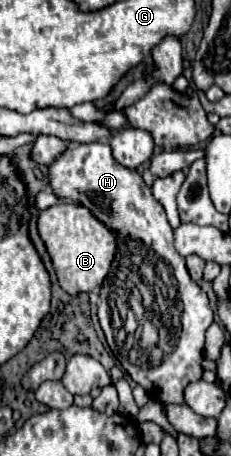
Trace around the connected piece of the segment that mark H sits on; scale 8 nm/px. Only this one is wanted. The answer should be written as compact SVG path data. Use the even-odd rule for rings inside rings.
M104 141L86 145L70 143L70 147L50 165L50 187L58 199L88 207L94 217L98 217L118 237L118 251L112 261L112 269L102 283L98 303L98 319L116 359L128 371L128 375L146 389L148 397L160 403L184 405L184 387L202 377L200 363L204 357L204 333L212 323L212 309L206 293L190 279L184 257L180 257L174 249L172 227L166 219L164 207L152 197L152 191L142 181L142 175L122 167L112 157L110 145ZM122 269L136 269L142 279L142 295L156 299L156 319L160 321L156 329L160 333L160 341L154 349L154 361L140 361L140 365L134 365L128 361L128 357L120 355L112 335L112 325L108 323L112 313L108 299L118 295L116 285L118 273L124 273Z

